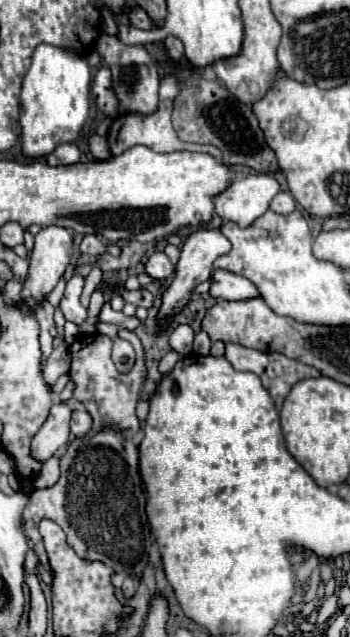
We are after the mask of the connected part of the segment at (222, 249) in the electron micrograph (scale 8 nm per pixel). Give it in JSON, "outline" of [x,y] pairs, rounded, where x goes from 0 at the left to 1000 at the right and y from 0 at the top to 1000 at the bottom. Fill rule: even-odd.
{"outline":[[[569,359],[557,366],[546,366],[534,372],[534,378],[523,381],[517,388],[517,403],[511,403],[511,413],[506,413],[506,432],[494,438],[494,444],[483,447],[483,454],[471,457],[466,463],[466,479],[460,479],[460,504],[471,501],[477,491],[500,491],[511,488],[534,473],[540,473],[540,463],[551,460],[551,451],[569,447],[574,441],[591,441],[603,435],[603,425],[609,425],[609,413],[620,403],[643,400],[660,394],[660,381],[654,375],[631,366],[631,359]]]}

